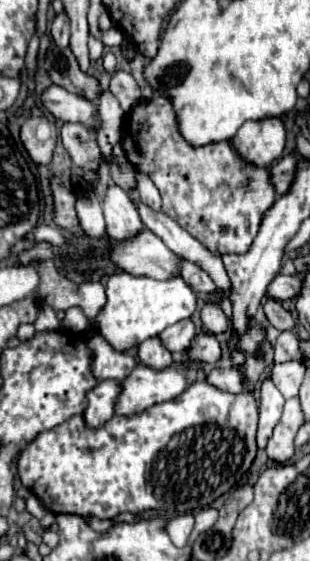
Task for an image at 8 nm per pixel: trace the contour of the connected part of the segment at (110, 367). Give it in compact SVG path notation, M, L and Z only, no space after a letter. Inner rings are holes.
M98 334L88 340L88 348L92 350L92 374L96 374L96 380L116 378L116 382L122 382L136 366L132 356L126 352L116 352Z

